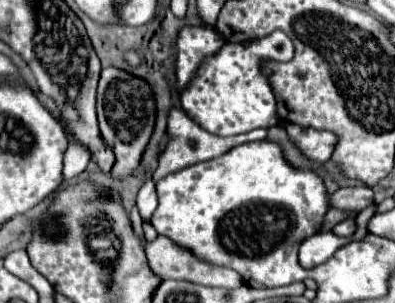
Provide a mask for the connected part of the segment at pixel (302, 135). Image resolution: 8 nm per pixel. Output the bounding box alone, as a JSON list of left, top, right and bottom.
[286,124,336,162]

